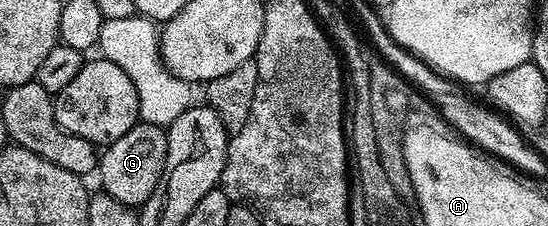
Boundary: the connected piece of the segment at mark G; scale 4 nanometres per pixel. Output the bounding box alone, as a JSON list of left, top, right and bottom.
[96,121,167,209]

